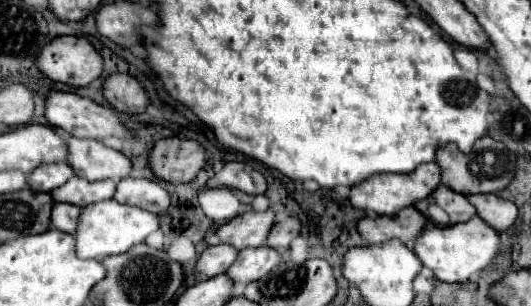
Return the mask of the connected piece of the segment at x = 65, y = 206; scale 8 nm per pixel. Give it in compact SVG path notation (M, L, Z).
M55 201L55 209L51 211L51 223L65 233L75 233L77 229L77 217L79 217L79 207L71 203L59 203Z

